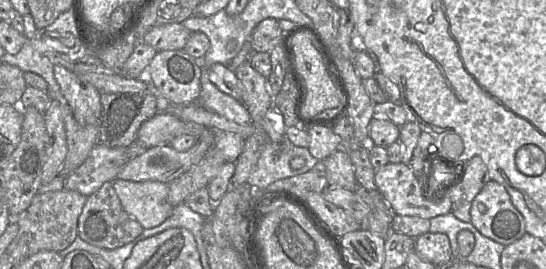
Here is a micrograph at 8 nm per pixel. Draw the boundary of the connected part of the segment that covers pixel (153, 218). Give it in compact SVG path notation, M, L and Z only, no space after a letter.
M115 179L112 183L123 209L134 217L143 229L159 226L171 215L173 207L167 202L168 184L158 181L134 182L122 179Z

